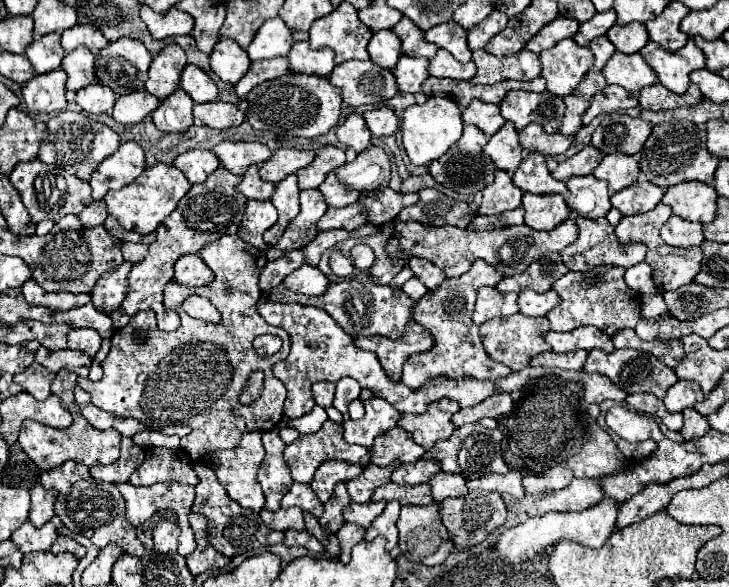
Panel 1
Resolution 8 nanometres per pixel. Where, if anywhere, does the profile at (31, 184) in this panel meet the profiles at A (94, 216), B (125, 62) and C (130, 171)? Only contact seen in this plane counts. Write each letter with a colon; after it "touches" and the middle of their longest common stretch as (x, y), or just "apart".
A: touches (85, 207)
B: apart
C: touches (90, 191)

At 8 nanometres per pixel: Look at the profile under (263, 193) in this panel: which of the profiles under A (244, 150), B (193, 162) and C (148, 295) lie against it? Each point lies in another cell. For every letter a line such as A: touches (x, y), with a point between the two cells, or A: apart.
A: touches (249, 166)
B: apart
C: touches (238, 190)

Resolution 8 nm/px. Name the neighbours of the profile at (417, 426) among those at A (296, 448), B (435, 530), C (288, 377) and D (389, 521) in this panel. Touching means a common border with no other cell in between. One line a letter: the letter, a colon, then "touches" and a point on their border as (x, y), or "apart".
A: apart
B: apart
C: touches (432, 402)
D: apart

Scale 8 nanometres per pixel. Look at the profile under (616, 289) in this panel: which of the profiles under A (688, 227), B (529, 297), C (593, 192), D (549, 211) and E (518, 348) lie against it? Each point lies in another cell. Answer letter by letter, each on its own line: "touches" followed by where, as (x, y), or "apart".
A: apart
B: touches (559, 301)
C: apart
D: apart
E: touches (549, 322)

